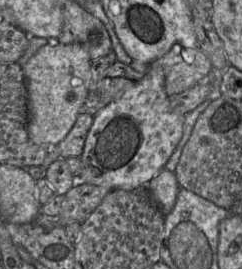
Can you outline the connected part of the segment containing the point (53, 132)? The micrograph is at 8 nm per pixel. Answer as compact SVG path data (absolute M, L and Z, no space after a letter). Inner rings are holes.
M78 43L49 44L39 48L22 67L28 99L28 134L38 144L59 144L73 127L89 93L91 59Z

